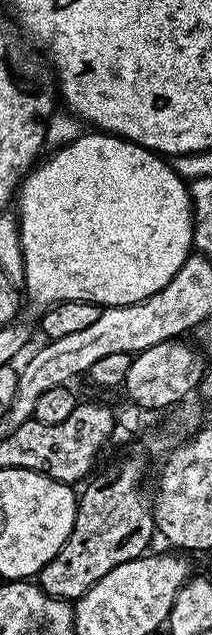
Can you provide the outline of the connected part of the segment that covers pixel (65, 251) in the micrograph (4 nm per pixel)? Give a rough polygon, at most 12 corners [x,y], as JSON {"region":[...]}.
{"region":[[81,133],[20,184],[22,290],[138,304],[194,250],[189,183]]}

